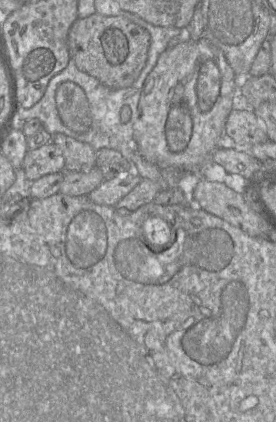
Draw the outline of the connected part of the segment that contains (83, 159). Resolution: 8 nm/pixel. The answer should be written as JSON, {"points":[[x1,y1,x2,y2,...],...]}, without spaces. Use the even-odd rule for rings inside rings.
{"points":[[63,133,52,135,51,142,61,150,66,172,88,172,95,166,96,150,91,145]]}

